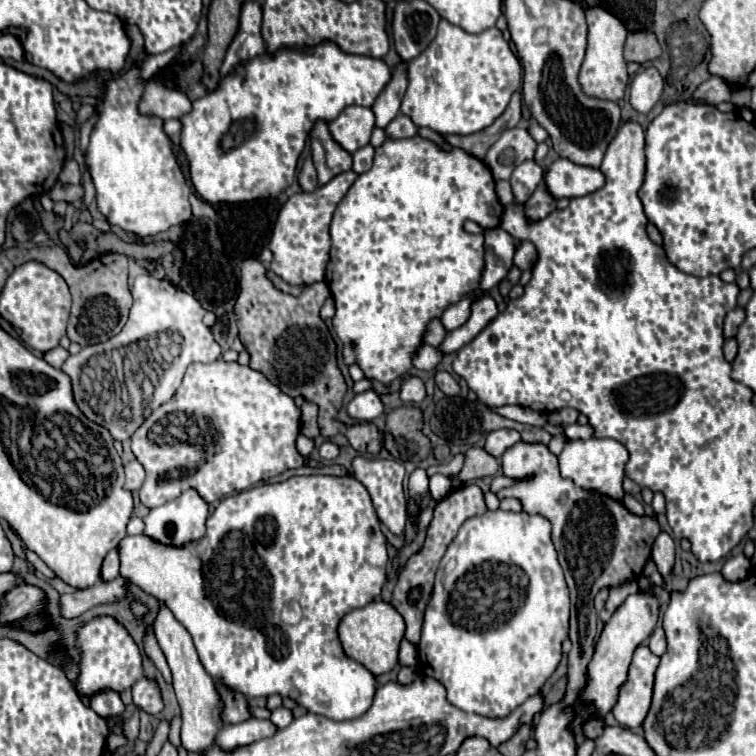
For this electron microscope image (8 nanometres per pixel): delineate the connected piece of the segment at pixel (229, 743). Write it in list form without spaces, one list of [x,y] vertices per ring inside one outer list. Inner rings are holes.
[[[251,718],[251,720],[245,720],[241,724],[235,724],[235,726],[225,726],[217,736],[217,744],[223,750],[233,750],[237,746],[247,746],[247,744],[253,744],[257,740],[269,738],[275,732],[277,732],[277,726],[271,720]]]

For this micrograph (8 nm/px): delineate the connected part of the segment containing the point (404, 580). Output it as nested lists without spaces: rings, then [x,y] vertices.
[[[463,484],[459,488],[453,488],[443,500],[439,500],[433,508],[433,518],[427,526],[427,534],[425,534],[425,542],[423,542],[423,548],[419,552],[415,552],[413,556],[409,556],[409,560],[405,562],[399,578],[397,578],[397,584],[395,584],[395,590],[393,590],[393,608],[403,616],[405,620],[405,638],[413,644],[419,642],[421,638],[421,624],[423,624],[423,612],[425,612],[425,606],[427,606],[427,600],[431,596],[431,590],[433,590],[433,578],[435,578],[435,572],[439,568],[439,562],[447,550],[447,546],[451,544],[451,540],[457,536],[457,530],[459,526],[473,518],[473,516],[479,516],[487,510],[485,506],[485,500],[483,500],[483,492],[477,484]]]

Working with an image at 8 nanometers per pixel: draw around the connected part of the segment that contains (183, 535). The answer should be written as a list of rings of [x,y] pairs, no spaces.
[[[185,490],[179,498],[149,510],[143,518],[145,534],[163,544],[183,546],[205,534],[207,516],[209,504],[195,490]]]

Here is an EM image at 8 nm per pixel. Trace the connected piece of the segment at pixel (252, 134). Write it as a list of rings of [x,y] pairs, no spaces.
[[[323,42],[323,48],[285,46],[275,52],[255,56],[245,64],[237,64],[229,76],[219,80],[213,92],[193,100],[193,110],[179,118],[179,140],[189,160],[189,176],[195,192],[209,204],[237,204],[259,198],[277,198],[295,182],[297,160],[305,148],[313,124],[319,120],[333,122],[345,106],[371,108],[389,78],[391,68],[383,60],[341,52],[341,48],[337,48],[333,42]]]

